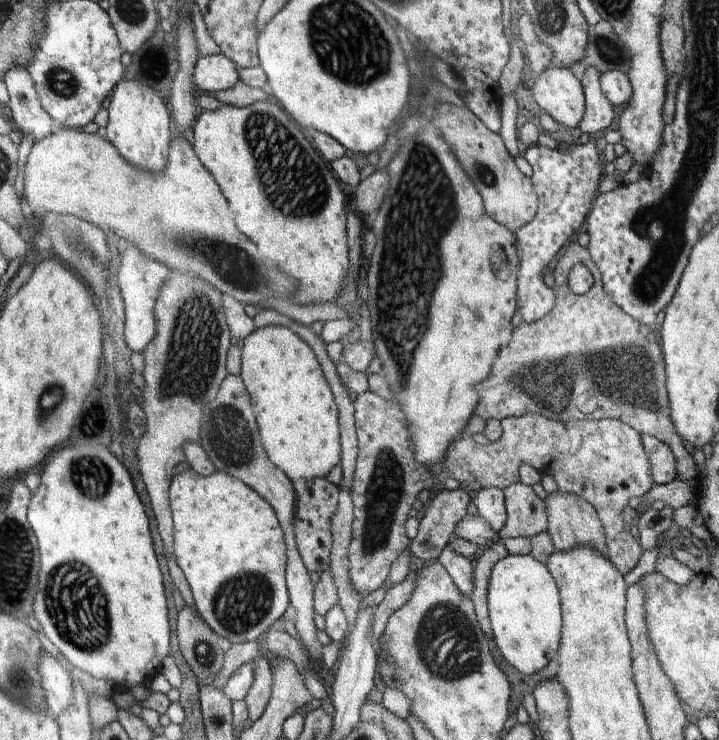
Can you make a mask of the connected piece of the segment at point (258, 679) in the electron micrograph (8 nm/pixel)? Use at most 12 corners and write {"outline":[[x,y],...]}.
{"outline":[[263,655],[253,661],[253,683],[244,697],[257,721],[273,691],[271,666]]}

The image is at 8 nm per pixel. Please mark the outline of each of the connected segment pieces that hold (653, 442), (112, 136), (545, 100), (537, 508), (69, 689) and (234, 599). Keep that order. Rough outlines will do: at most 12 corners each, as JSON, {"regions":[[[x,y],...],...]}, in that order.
{"regions":[[[640,435],[656,486],[675,479],[670,448]],[[123,78],[106,138],[134,166],[161,171],[174,134],[150,85]],[[548,66],[530,98],[564,129],[578,130],[585,96],[576,75]],[[522,482],[503,490],[500,539],[547,530],[545,502]],[[50,654],[38,665],[49,711],[73,705],[71,674]],[[220,470],[174,475],[173,556],[232,645],[291,603],[274,509]]]}

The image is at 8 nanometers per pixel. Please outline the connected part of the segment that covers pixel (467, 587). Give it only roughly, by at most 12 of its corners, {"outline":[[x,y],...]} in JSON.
{"outline":[[446,545],[438,562],[460,592],[471,598],[470,560]]}

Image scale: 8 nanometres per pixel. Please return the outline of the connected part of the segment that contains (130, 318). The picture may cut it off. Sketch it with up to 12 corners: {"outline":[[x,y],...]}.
{"outline":[[128,244],[117,272],[125,341],[156,334],[155,302],[170,270]]}

